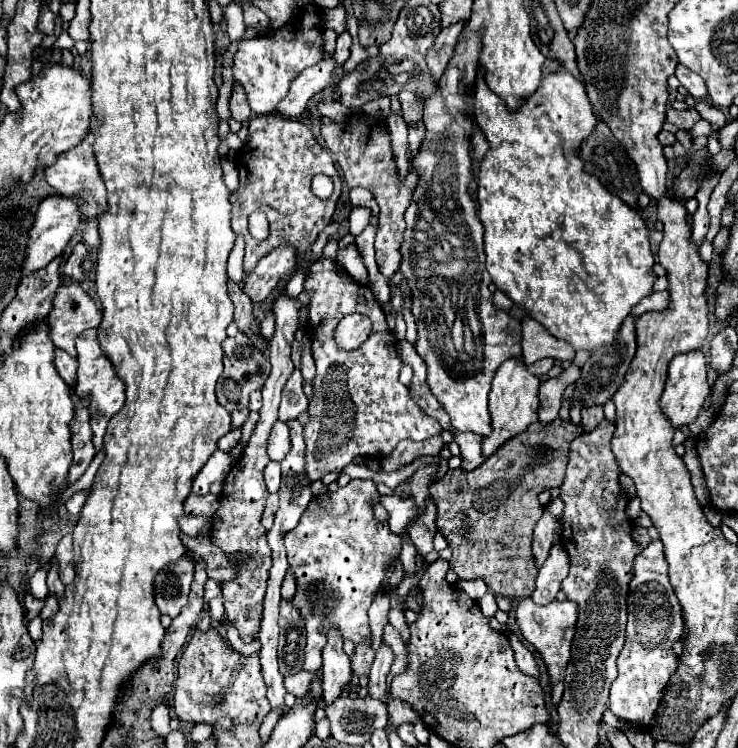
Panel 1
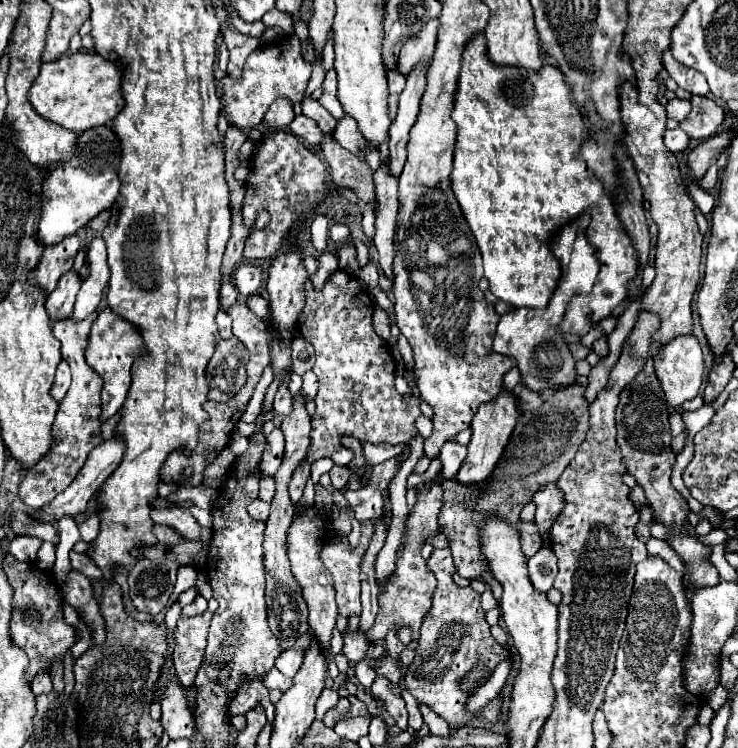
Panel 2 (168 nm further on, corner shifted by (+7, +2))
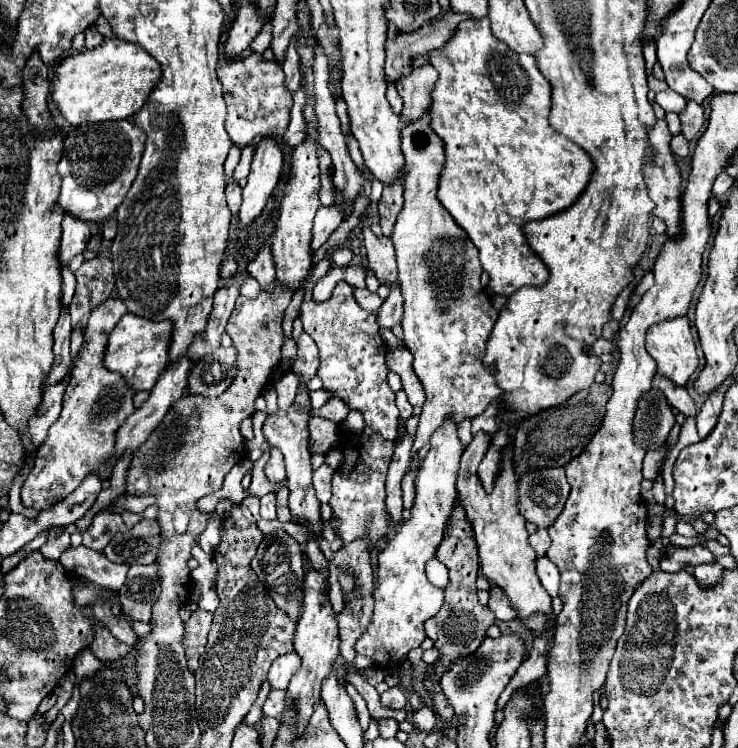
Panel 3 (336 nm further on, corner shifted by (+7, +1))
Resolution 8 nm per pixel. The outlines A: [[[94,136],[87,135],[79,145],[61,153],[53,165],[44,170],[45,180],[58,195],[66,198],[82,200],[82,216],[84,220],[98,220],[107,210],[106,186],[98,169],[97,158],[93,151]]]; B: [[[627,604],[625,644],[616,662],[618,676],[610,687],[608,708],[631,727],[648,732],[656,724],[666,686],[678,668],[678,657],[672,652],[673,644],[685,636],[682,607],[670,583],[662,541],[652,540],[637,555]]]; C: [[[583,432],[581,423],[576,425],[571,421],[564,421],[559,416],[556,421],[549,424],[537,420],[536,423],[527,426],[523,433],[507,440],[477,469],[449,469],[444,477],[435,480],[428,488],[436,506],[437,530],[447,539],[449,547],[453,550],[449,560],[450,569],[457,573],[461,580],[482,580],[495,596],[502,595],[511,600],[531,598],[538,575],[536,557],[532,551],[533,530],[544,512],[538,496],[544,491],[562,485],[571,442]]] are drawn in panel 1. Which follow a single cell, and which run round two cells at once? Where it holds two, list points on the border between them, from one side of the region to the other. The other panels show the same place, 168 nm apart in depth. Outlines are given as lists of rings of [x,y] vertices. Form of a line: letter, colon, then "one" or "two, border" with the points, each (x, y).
A: one
B: one
C: one

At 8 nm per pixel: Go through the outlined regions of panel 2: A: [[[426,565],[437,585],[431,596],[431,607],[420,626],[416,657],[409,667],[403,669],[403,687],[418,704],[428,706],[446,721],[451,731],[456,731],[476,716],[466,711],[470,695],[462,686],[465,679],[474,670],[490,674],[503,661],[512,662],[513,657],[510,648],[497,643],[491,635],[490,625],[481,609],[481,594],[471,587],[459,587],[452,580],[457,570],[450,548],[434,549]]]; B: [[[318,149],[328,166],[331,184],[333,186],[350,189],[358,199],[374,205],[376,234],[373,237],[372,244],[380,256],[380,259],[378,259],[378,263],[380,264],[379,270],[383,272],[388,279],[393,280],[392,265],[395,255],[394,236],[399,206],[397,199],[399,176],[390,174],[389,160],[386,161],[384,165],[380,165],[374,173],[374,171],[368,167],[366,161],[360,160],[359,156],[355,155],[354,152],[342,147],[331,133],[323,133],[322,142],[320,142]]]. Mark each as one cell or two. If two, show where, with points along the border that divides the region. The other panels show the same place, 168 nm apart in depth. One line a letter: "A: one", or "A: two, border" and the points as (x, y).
A: one
B: two, border (374, 173), (375, 191), (375, 209)

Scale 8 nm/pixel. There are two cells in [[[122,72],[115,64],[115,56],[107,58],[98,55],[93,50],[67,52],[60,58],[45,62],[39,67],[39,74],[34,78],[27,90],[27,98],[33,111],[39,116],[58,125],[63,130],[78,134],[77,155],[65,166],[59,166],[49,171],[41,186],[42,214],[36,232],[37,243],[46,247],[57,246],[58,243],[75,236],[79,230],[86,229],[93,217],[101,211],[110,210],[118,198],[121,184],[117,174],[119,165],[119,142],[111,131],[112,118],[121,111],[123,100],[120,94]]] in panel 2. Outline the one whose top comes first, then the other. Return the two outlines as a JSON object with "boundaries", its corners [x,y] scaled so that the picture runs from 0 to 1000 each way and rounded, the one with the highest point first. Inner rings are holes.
{"boundaries":[[[[126,67],[91,70],[81,78],[61,83],[53,90],[53,99],[46,104],[42,116],[37,120],[37,131],[45,148],[53,155],[79,167],[85,174],[99,175],[99,178],[111,179],[122,171],[149,166],[152,158],[164,148],[167,134],[163,126],[163,111],[165,96],[156,86],[156,75],[145,78],[133,74]]],[[[149,166],[122,171],[107,182],[104,190],[104,207],[88,222],[80,222],[66,229],[56,249],[57,286],[49,310],[50,325],[62,330],[77,329],[79,325],[102,316],[107,307],[117,306],[126,290],[137,282],[149,281],[160,265],[164,246],[159,233],[161,221],[161,190],[150,175]]]]}

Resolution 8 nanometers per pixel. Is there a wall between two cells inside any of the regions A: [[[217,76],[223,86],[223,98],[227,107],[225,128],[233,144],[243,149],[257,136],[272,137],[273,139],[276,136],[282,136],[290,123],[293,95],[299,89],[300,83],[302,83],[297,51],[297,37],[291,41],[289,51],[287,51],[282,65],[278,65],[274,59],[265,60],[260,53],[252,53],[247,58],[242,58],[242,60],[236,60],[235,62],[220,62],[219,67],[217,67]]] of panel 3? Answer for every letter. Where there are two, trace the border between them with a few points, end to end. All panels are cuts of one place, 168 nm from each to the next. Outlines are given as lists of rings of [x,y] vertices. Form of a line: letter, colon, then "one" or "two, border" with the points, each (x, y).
A: two, border (281, 65), (285, 87), (292, 95)

